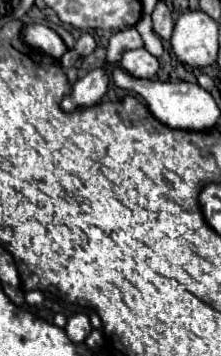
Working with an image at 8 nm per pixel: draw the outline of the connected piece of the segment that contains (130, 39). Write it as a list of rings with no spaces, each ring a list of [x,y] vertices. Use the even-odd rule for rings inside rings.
[[[136,27],[122,29],[122,31],[114,33],[112,39],[110,39],[110,43],[108,43],[108,61],[118,63],[124,51],[140,49],[140,47],[144,47],[144,43],[142,43],[142,37],[138,35]]]

